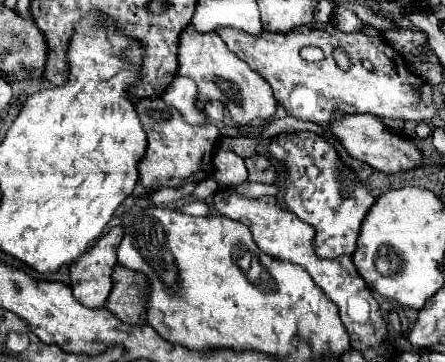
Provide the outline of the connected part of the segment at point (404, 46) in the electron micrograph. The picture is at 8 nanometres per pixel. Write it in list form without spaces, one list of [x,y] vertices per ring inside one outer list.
[[[397,27],[397,29],[387,29],[383,33],[383,37],[387,37],[387,41],[391,43],[391,47],[395,47],[397,53],[407,55],[411,51],[415,51],[417,47],[421,47],[427,41],[427,33],[421,29],[409,29],[409,27]]]

